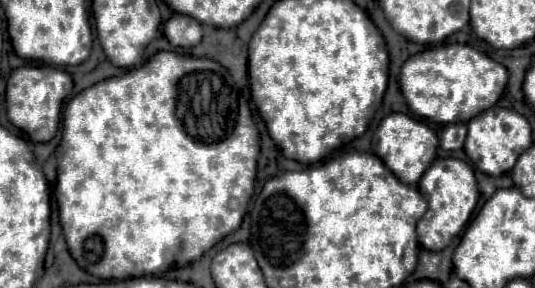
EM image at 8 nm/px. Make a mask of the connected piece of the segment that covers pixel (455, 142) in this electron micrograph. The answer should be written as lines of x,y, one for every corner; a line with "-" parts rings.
448,124
442,132
440,146
444,150
460,150
466,140
466,124

